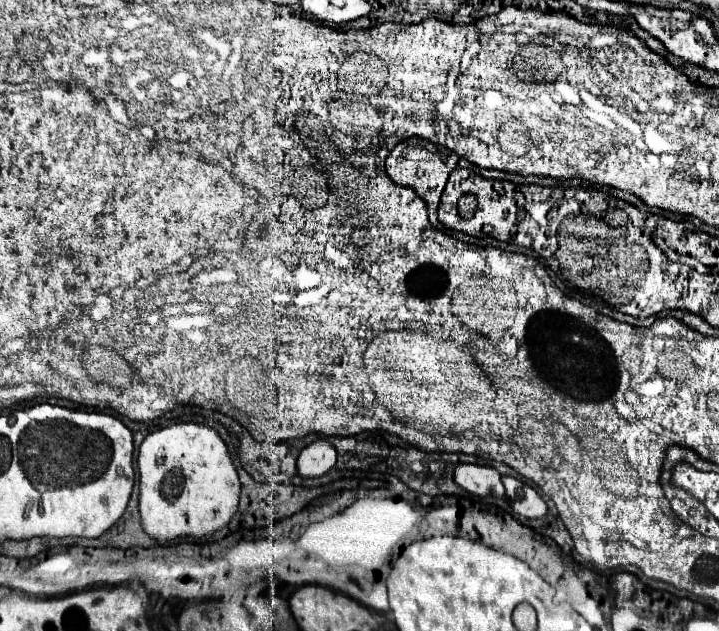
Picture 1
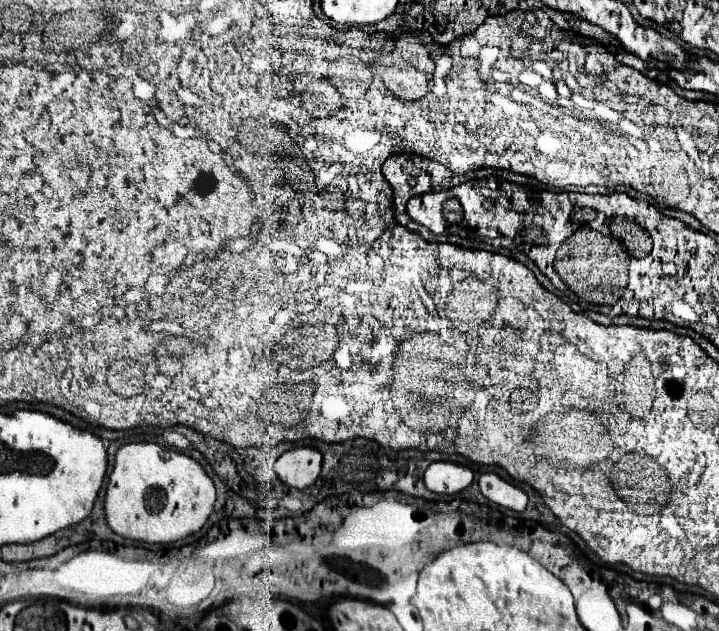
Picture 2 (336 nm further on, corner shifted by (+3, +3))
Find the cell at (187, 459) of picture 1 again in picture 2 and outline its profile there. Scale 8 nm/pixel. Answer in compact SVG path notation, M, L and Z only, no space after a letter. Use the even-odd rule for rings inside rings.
M128 443L118 449L106 487L106 519L114 533L146 543L174 543L198 533L214 503L216 487L192 457L176 449L164 451L156 443Z

